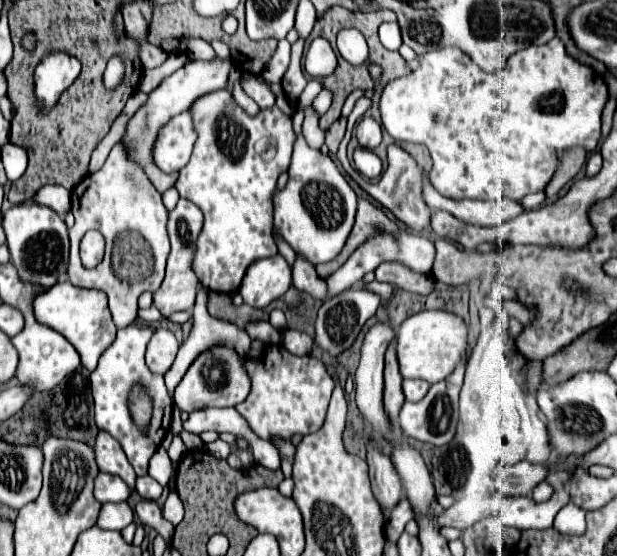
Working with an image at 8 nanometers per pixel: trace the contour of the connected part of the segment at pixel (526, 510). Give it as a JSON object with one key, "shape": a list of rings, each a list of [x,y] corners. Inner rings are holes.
{"shape":[[[551,469],[551,485],[554,487],[554,497],[536,503],[532,497],[502,497],[502,503],[498,503],[498,513],[504,509],[506,503],[506,523],[516,529],[548,529],[552,527],[552,521],[560,507],[564,507],[570,501],[569,492],[565,490],[562,479],[568,474]]]}

